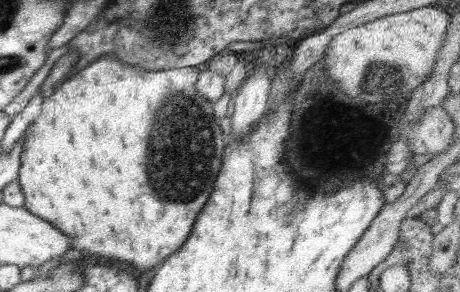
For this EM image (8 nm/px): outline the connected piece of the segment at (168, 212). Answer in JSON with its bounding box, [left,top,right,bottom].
[18,55,224,271]

